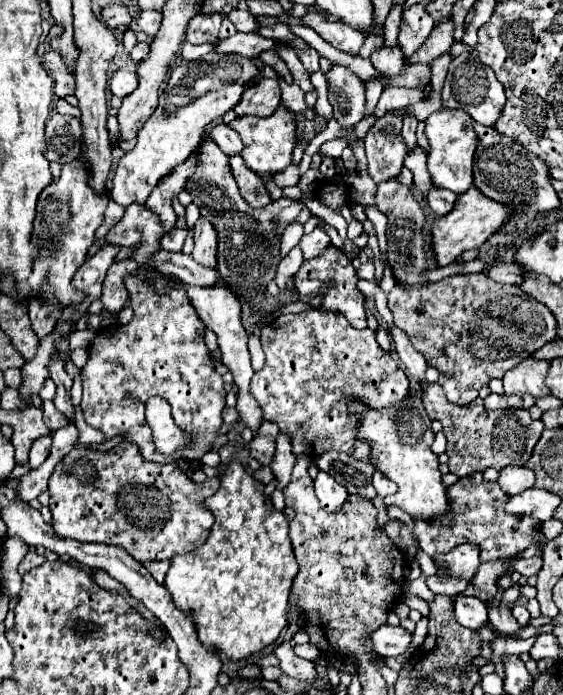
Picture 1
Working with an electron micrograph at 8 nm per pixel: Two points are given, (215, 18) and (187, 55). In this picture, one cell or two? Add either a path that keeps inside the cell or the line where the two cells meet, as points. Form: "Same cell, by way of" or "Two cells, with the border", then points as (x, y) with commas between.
Two cells, with the border (185, 40), (188, 43), (197, 46), (215, 42)

